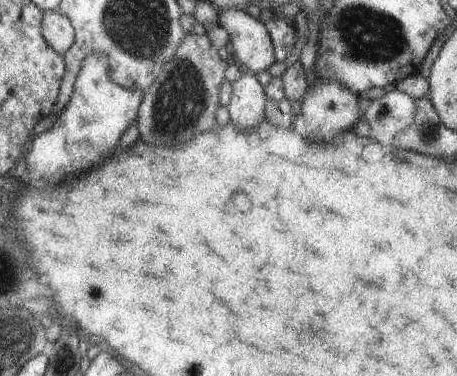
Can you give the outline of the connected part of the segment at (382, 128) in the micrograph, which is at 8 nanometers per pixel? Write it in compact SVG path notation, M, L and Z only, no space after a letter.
M396 89L370 102L363 119L369 125L373 139L381 145L391 143L391 137L413 121L417 109L415 99Z

